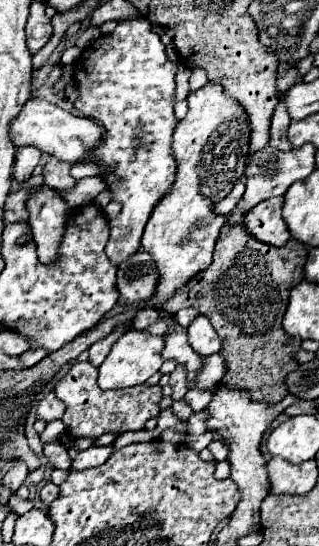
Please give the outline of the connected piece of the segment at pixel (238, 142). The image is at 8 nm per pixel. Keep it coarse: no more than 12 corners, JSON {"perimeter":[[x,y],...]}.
{"perimeter":[[218,83],[188,93],[176,179],[144,227],[164,303],[206,269],[244,175],[248,121]]}

